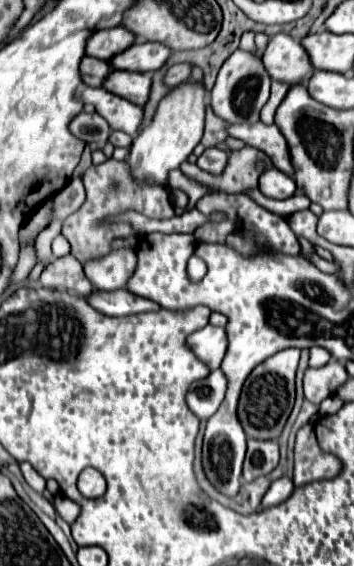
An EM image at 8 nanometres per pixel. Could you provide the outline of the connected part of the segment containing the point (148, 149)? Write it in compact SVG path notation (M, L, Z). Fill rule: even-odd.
M187 80L173 90L159 102L155 116L149 126L145 126L139 136L133 138L131 152L127 156L127 162L131 164L135 178L147 178L149 182L167 184L167 174L173 168L179 168L181 162L189 158L193 148L201 142L203 136L203 122L205 122L205 102L207 90L203 80Z

